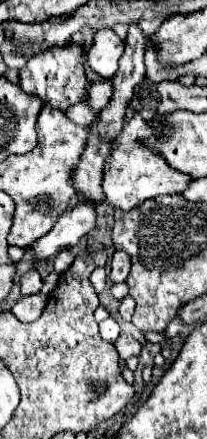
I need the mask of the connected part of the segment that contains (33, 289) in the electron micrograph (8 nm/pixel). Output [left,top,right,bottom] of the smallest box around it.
[20,270,42,296]

